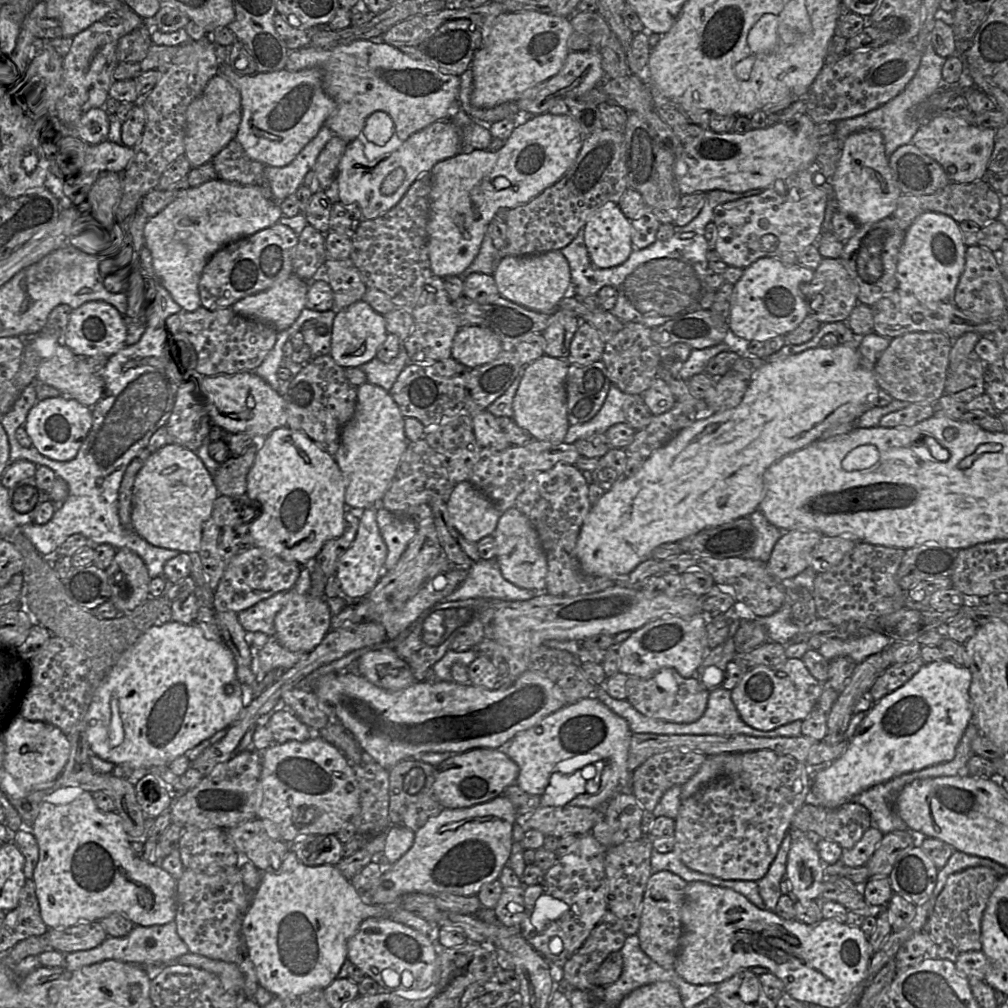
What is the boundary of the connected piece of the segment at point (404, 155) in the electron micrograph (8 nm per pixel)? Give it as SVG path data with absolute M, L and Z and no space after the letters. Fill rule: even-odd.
M448 119L430 124L405 141L400 140L394 132L390 140L382 146L369 142L361 133L347 145L339 162L336 173L338 200L345 205L357 204L364 219L375 219L392 209L419 176L431 172L437 162L461 153L462 147L460 130ZM398 168L405 172L403 182L392 194L382 194L384 179L392 170Z

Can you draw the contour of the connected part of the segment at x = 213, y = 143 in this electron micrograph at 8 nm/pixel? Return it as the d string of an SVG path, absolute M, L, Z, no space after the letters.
M216 74L187 109L185 155L192 168L198 168L207 162L211 162L236 137L241 118L240 91L223 76Z

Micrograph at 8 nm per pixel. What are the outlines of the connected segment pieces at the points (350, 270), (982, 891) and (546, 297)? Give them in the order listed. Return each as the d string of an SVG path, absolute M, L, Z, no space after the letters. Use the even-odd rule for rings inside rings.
M350 257L343 260L326 259L313 280L323 279L333 290L332 310L338 313L351 304L362 300L366 285Z
M986 866L970 867L948 876L939 893L934 913L941 922L947 940L951 941L959 952L979 951L981 944L981 920L989 897L994 891L1000 877Z
M561 250L502 258L494 273L499 294L537 312L554 312L559 301L572 291L570 267Z

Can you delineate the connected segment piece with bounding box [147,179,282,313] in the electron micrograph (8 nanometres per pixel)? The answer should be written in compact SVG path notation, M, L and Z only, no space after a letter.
M213 179L198 187L189 188L156 216L148 220L147 248L152 251L154 256L158 283L177 299L185 313L196 311L202 307L199 281L208 260L222 247L275 225L281 216L279 202L271 197L266 197L264 190L258 186Z

